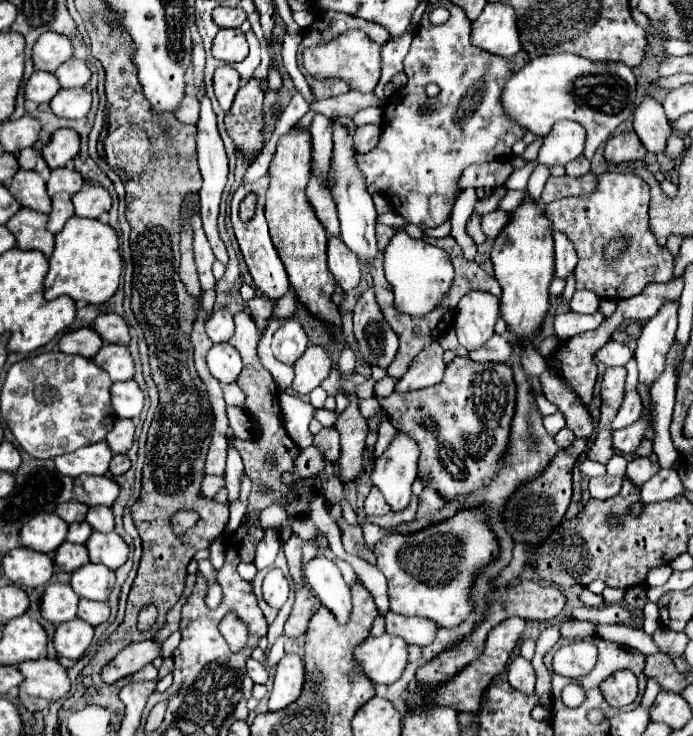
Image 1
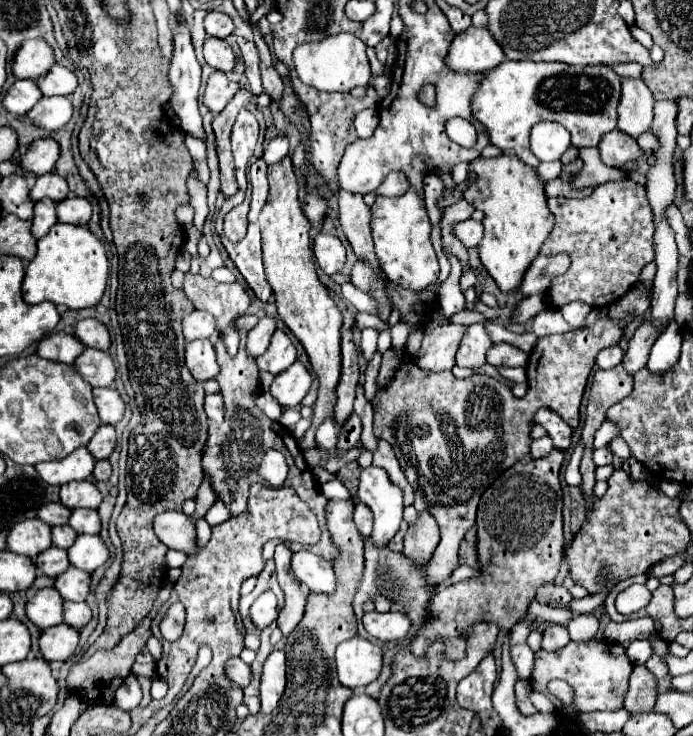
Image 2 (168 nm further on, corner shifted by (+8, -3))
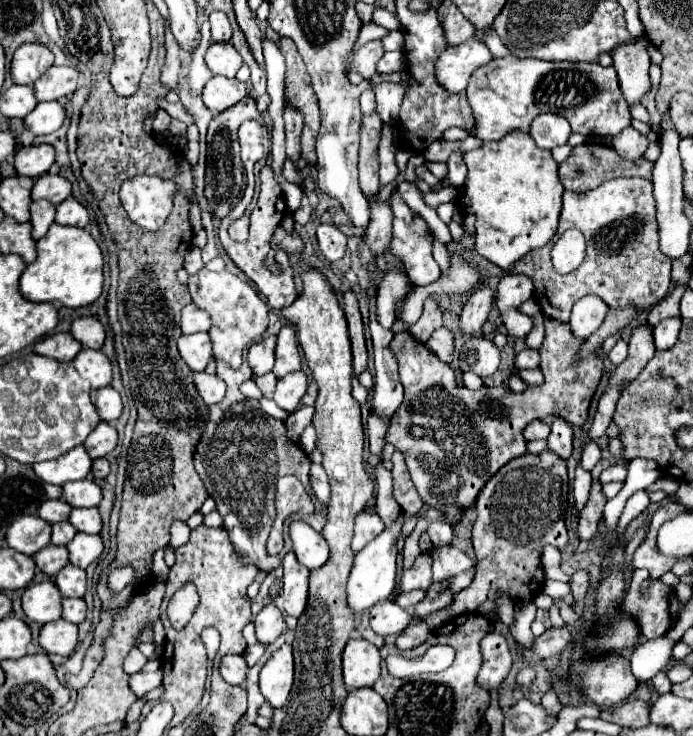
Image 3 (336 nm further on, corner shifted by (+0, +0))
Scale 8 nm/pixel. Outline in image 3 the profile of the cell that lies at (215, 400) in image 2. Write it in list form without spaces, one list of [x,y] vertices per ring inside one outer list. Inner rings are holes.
[[[192,372],[194,376],[194,382],[196,382],[196,390],[200,394],[200,398],[210,406],[210,404],[216,404],[224,398],[224,392],[226,392],[226,386],[220,378],[208,374],[208,372]]]

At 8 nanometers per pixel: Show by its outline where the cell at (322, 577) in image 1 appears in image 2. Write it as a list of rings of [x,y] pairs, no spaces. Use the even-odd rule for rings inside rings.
[[[298,551],[292,557],[292,571],[300,583],[304,583],[312,593],[330,595],[336,591],[336,575],[330,561],[308,553]]]

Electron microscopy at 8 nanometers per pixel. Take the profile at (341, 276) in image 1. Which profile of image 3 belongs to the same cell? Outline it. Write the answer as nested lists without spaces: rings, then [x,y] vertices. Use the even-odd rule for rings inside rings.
[[[320,224],[316,230],[318,248],[330,262],[338,262],[346,254],[346,236],[334,224]]]

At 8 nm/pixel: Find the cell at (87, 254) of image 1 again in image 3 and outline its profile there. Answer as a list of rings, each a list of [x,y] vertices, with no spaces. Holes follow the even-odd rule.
[[[52,224],[48,234],[36,242],[38,256],[20,276],[20,292],[30,302],[60,302],[66,308],[90,306],[104,286],[102,276],[102,252],[94,238],[72,226]]]

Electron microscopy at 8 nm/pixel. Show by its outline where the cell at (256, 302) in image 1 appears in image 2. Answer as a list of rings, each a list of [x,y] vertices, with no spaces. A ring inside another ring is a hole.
[[[186,273],[184,293],[194,303],[196,309],[208,311],[216,319],[218,333],[224,333],[224,343],[228,353],[235,356],[238,352],[240,337],[234,329],[236,317],[244,315],[250,307],[248,293],[240,283],[216,283],[214,279],[200,279],[202,275]]]

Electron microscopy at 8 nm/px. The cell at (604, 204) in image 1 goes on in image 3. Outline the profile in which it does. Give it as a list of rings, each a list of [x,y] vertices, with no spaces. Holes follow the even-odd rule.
[[[616,178],[602,182],[598,188],[578,194],[578,192],[564,192],[564,206],[560,212],[560,224],[558,232],[554,234],[554,242],[558,236],[568,228],[580,228],[586,234],[586,258],[584,262],[572,272],[572,274],[556,274],[550,262],[550,248],[554,246],[548,242],[540,250],[532,250],[532,254],[526,254],[524,260],[516,262],[512,270],[506,274],[524,274],[532,278],[534,282],[534,300],[538,302],[544,316],[568,322],[572,304],[586,296],[586,294],[598,294],[610,308],[638,308],[640,312],[658,304],[666,294],[670,286],[670,260],[664,256],[664,252],[658,248],[658,230],[656,230],[656,202],[652,196],[652,182],[644,178]]]

